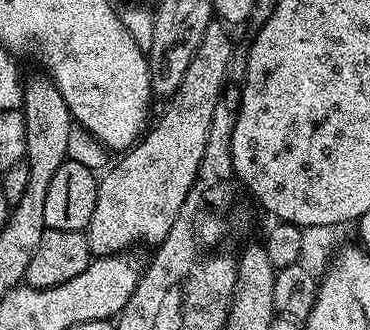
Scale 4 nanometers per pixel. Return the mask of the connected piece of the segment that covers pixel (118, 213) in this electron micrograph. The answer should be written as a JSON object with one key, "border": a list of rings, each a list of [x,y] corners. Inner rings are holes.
{"border":[[[211,23],[206,28],[204,39],[200,39],[200,47],[196,47],[192,55],[192,63],[188,63],[188,71],[184,71],[184,79],[180,79],[180,87],[176,87],[174,94],[165,102],[166,110],[159,115],[158,122],[156,117],[138,144],[125,150],[119,156],[122,158],[106,174],[101,174],[96,191],[96,211],[92,211],[92,219],[84,230],[88,247],[95,258],[126,253],[129,245],[137,241],[147,241],[150,247],[157,247],[166,238],[168,231],[172,231],[172,223],[176,223],[182,214],[186,197],[190,194],[204,159],[204,147],[212,127],[212,111],[216,111],[216,99],[227,84],[230,60],[236,52],[236,45],[230,42],[225,31],[218,23]]]}

